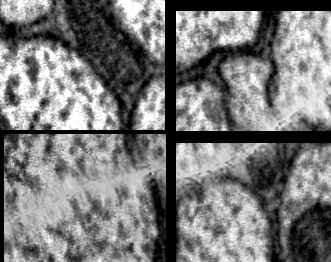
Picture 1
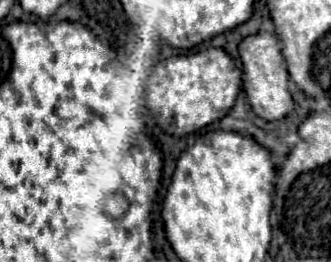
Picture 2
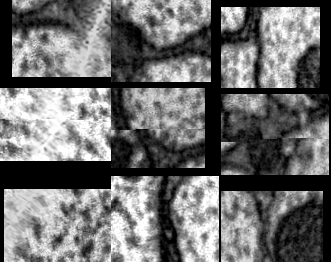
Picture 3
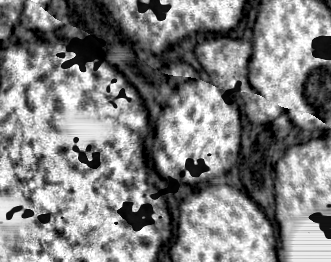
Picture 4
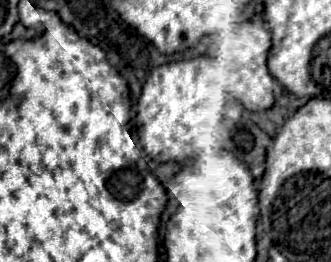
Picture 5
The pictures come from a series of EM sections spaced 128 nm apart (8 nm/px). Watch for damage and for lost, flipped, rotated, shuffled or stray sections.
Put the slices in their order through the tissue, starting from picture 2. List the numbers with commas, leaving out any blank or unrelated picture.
2, 5, 3, 1, 4

